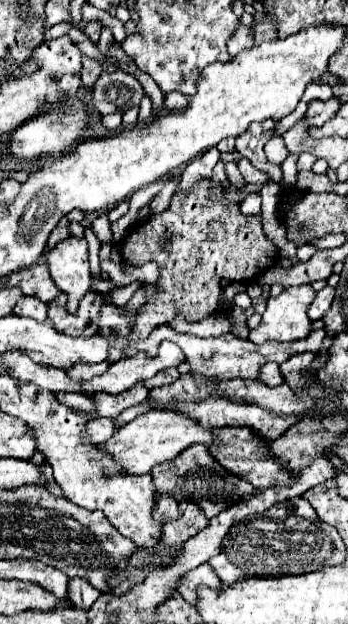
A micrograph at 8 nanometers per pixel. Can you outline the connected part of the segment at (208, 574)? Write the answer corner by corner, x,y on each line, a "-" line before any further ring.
202,563
202,567
196,567
194,571
188,571
186,575
182,575
182,583
178,583
178,593
188,601
188,603
196,603
196,589
198,587
212,587
212,589
220,589
222,583
216,577
216,573
212,571
212,567
208,563

